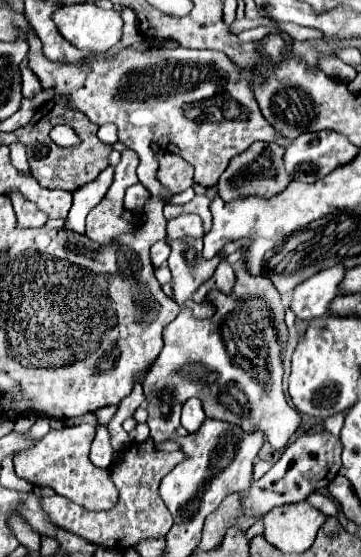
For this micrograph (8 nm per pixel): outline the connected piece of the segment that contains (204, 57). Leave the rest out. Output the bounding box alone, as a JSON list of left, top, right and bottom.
[27,31,289,197]

